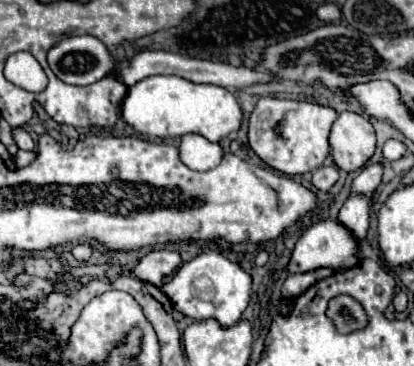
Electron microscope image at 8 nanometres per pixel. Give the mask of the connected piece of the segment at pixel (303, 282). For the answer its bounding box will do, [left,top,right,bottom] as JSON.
[282,267,334,299]

